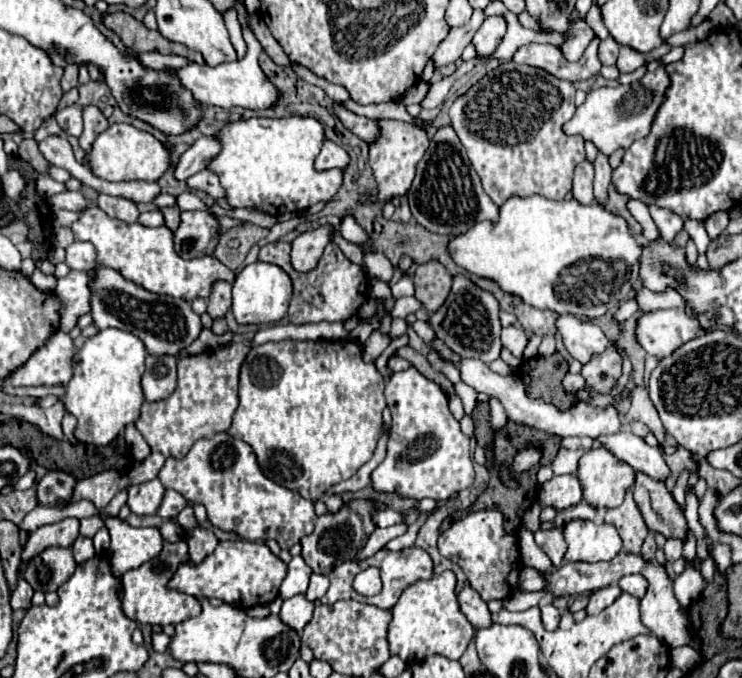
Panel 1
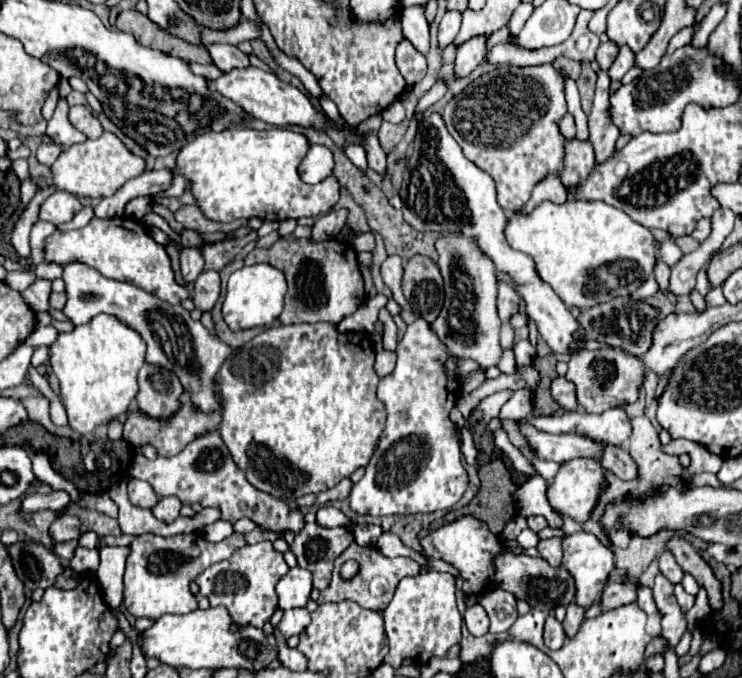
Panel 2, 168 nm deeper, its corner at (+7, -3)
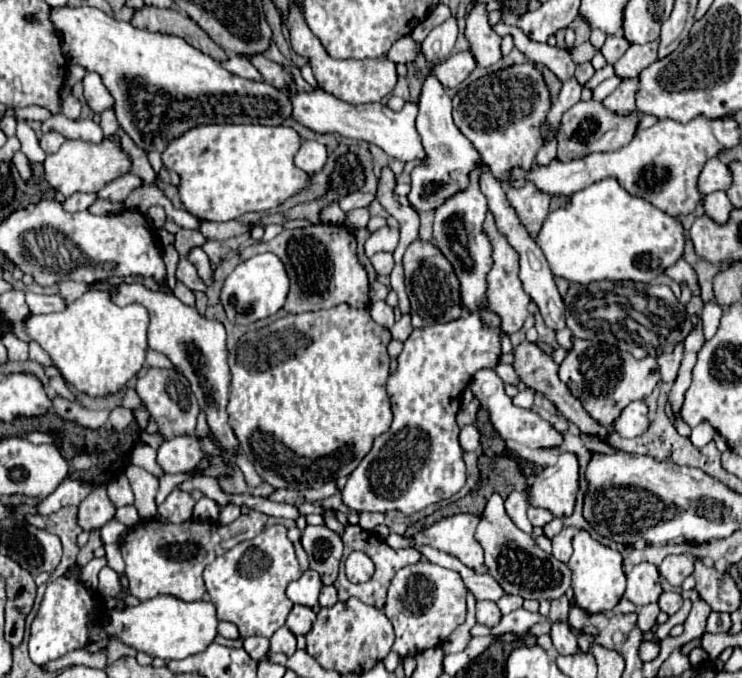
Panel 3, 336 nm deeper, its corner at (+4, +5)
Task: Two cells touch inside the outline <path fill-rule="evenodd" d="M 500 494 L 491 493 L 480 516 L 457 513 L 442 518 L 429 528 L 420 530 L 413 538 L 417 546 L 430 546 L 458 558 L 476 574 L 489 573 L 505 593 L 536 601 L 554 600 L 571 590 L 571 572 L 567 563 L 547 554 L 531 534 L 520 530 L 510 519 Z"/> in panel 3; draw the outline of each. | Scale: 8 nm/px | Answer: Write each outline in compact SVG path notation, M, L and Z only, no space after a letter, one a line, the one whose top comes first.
M491 493L476 525L474 538L482 546L484 564L488 573L505 593L536 601L554 600L571 590L571 572L567 563L559 562L554 555L547 554L531 534L520 530L510 519L500 494Z
M457 513L442 518L429 528L420 530L413 538L417 546L430 546L458 558L476 574L488 573L482 546L474 538L479 516Z

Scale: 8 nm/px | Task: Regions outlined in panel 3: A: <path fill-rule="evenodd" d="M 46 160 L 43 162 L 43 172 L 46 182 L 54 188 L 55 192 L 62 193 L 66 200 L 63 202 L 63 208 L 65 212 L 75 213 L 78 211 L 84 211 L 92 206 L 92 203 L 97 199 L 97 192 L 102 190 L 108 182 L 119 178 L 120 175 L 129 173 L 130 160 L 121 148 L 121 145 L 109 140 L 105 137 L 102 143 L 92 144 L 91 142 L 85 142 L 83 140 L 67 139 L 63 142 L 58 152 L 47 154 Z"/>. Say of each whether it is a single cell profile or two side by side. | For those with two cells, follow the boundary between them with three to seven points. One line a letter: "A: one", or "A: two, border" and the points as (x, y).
A: two, border (96, 193), (76, 192), (66, 198)

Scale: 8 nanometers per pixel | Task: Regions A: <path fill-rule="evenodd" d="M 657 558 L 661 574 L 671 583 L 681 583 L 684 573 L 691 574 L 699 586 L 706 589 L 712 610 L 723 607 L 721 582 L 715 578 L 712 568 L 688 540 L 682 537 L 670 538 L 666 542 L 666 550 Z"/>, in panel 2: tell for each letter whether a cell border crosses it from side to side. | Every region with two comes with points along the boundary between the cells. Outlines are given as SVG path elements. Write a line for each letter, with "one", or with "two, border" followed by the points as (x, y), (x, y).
A: two, border (666, 549), (672, 553), (674, 560), (683, 573)

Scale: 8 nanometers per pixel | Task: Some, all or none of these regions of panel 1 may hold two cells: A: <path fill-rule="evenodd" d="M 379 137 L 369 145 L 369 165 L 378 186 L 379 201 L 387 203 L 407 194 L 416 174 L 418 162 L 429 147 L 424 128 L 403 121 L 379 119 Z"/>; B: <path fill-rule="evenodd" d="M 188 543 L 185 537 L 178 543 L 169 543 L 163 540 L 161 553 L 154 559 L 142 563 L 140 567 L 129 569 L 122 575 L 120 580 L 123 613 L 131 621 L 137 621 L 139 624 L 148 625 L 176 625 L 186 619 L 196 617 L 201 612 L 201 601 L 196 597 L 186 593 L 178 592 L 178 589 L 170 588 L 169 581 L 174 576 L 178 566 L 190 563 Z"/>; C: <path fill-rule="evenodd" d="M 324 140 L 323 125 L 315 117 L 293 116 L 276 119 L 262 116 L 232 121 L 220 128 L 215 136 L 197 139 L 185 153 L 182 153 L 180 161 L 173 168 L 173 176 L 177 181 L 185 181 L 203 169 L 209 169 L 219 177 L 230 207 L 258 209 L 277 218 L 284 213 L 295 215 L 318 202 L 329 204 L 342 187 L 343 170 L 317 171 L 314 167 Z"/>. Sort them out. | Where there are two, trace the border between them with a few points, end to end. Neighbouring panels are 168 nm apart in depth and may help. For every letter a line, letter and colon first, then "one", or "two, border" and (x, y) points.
A: one
B: one
C: two, border (215, 135), (220, 145), (220, 150), (207, 163), (207, 168)

